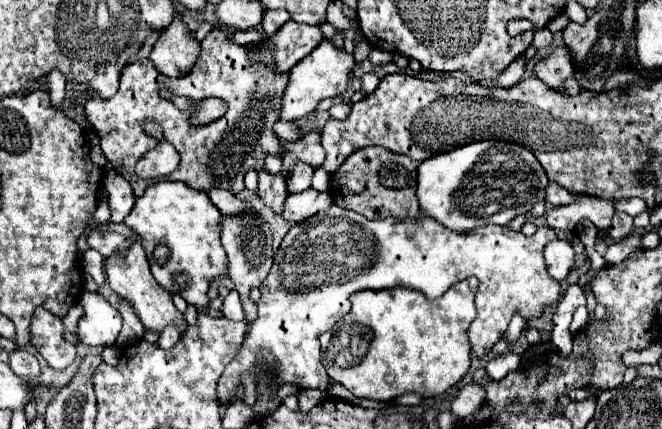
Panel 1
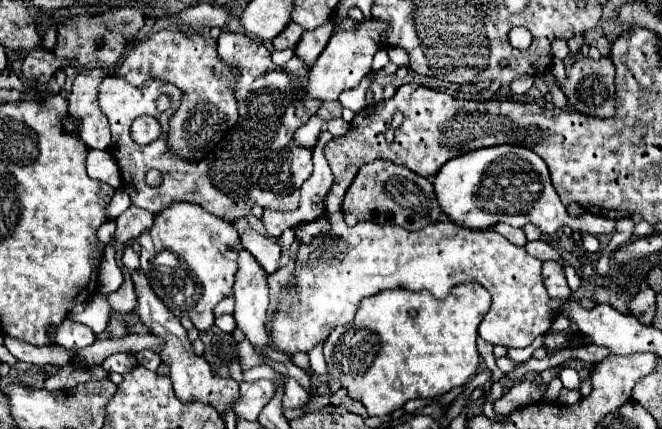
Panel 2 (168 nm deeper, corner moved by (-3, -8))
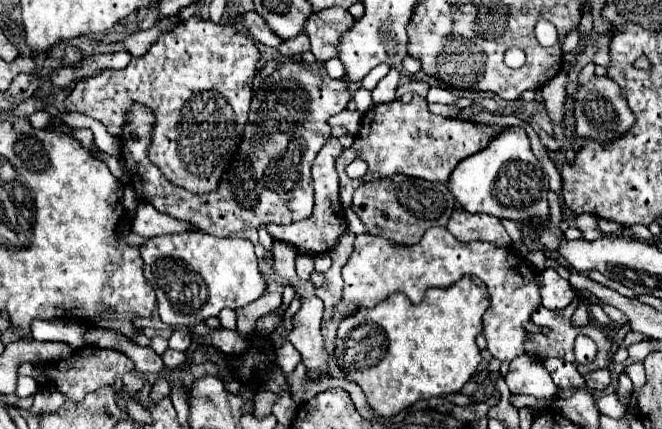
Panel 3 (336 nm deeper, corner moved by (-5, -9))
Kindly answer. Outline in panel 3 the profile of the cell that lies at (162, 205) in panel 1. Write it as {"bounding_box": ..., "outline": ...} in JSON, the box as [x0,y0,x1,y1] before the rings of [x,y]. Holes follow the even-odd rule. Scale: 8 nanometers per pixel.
{"bounding_box":[140,231,266,327],"outline":[[[204,231],[178,233],[174,237],[154,237],[140,247],[144,277],[158,297],[158,313],[166,325],[192,327],[218,315],[224,307],[238,309],[260,299],[266,281],[258,271],[254,245],[248,239],[218,239]]]}

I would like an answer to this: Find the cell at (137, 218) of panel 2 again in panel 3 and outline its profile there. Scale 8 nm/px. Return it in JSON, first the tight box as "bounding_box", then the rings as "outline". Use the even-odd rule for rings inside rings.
{"bounding_box":[132,201,198,239],"outline":[[[140,201],[138,209],[136,209],[136,217],[132,221],[132,231],[136,231],[138,235],[150,239],[150,237],[158,237],[158,235],[174,235],[174,233],[184,233],[184,231],[196,231],[198,227],[194,227],[188,221],[178,221],[174,217],[168,217],[166,213],[156,211],[150,203]]]}

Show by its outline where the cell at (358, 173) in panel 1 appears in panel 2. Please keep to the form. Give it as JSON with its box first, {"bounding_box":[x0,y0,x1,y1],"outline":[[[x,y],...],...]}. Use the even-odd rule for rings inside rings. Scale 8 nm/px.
{"bounding_box":[342,160,442,230],"outline":[[[386,160],[368,162],[358,170],[354,182],[344,196],[342,212],[348,226],[370,220],[376,224],[398,224],[406,230],[420,230],[442,216],[432,192],[432,182],[408,170],[406,166],[396,166],[394,162]]]}

